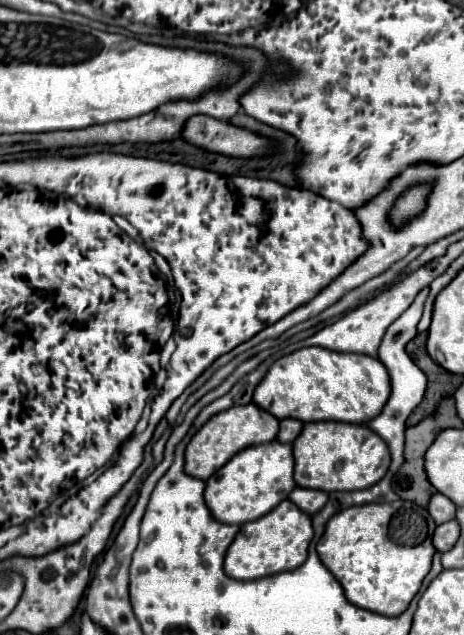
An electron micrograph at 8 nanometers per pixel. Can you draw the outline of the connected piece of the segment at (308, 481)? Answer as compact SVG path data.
M343 422L305 424L303 432L293 442L293 458L295 484L325 492L365 490L385 476L391 462L387 444L375 432L371 432L367 426Z

